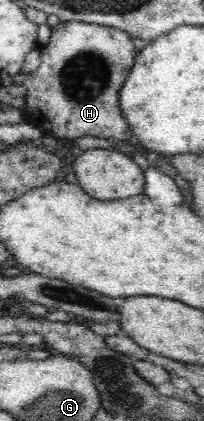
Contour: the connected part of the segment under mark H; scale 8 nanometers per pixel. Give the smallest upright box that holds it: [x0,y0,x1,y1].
[20,21,139,141]

